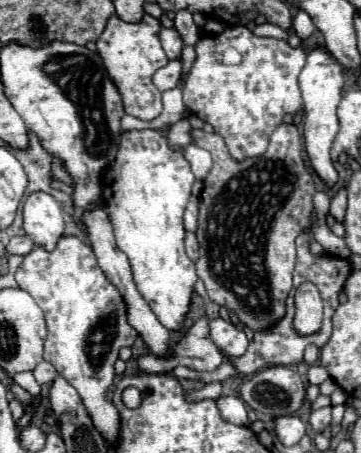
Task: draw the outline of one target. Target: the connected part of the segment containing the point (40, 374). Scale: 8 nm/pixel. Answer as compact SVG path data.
M39 362L35 366L33 374L35 374L35 378L37 378L39 384L51 384L55 380L55 376L57 376L57 370L49 362Z

